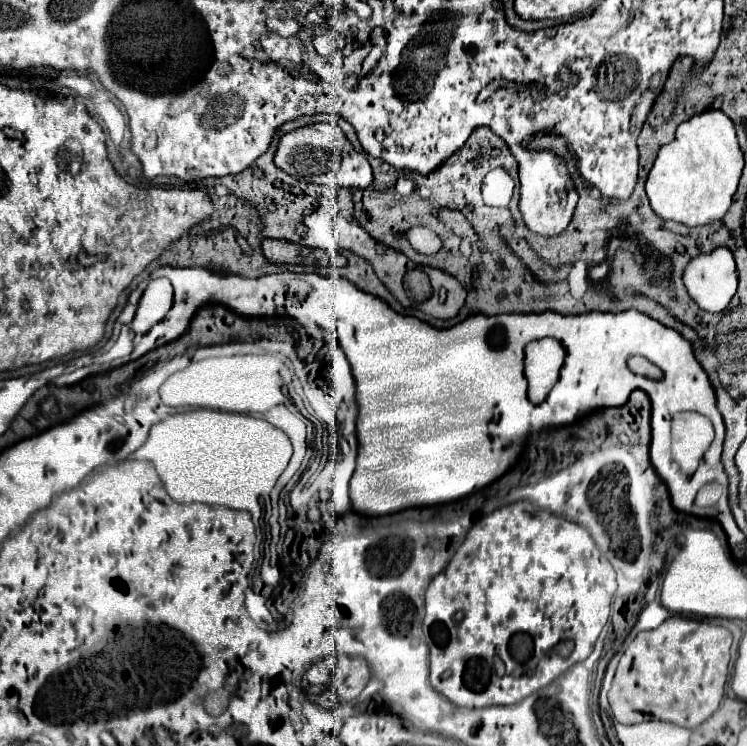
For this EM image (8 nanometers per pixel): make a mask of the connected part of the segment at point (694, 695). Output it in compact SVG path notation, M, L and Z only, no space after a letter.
M671 616L659 628L639 632L623 652L609 690L615 720L621 724L667 720L697 728L717 710L725 696L731 640L727 628L683 616Z

